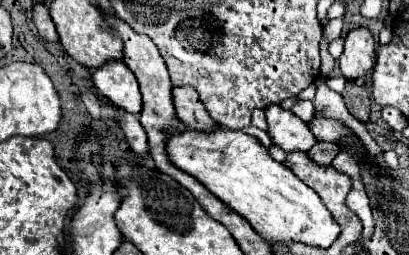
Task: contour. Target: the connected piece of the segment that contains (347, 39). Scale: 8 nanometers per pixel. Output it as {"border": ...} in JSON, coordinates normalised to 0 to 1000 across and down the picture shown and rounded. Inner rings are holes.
{"border":[[[861,110],[841,141],[841,204],[826,227],[831,275],[846,314],[890,298],[919,235],[919,165],[900,110]]]}

